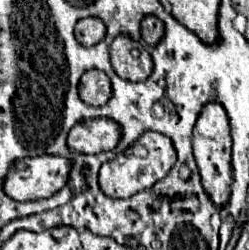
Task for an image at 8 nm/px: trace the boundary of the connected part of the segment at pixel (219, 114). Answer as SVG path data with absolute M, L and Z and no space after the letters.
M208 102L194 126L194 158L200 168L202 184L204 190L210 194L212 202L216 206L224 206L230 198L230 182L232 182L232 170L230 170L230 148L232 148L232 138L230 138L230 126L228 126L228 116L226 110L218 102Z

